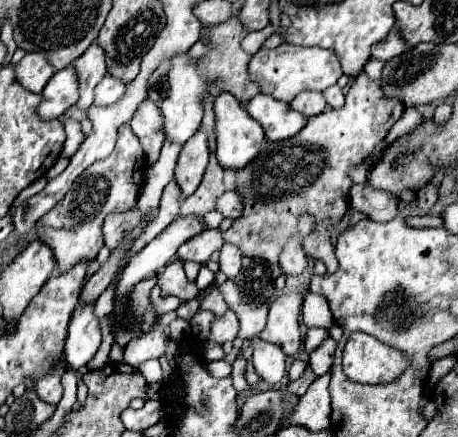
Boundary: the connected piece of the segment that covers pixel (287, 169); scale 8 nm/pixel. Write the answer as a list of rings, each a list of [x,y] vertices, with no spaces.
[[[362,71],[362,76],[350,86],[346,104],[340,110],[326,108],[322,114],[308,118],[302,132],[290,140],[266,142],[262,152],[258,152],[246,168],[236,170],[236,192],[242,198],[244,210],[224,232],[224,240],[236,244],[244,256],[278,262],[286,240],[298,234],[298,216],[308,212],[316,216],[320,224],[316,234],[304,236],[304,250],[326,264],[326,274],[334,274],[338,270],[334,248],[322,248],[322,234],[326,234],[350,206],[352,180],[348,172],[358,168],[364,158],[372,154],[402,112],[404,108],[398,100],[384,96],[380,81],[370,80]]]

